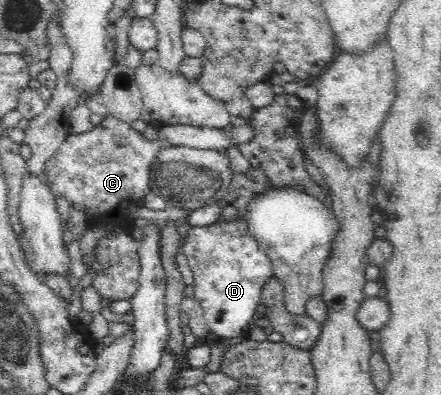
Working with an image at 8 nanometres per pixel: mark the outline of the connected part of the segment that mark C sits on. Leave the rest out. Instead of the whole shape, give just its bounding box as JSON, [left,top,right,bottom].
[43,114,167,299]

